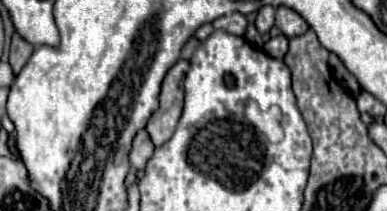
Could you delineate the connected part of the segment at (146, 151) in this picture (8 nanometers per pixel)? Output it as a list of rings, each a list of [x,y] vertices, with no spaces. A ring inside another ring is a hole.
[[[140,130],[134,138],[134,144],[132,144],[132,152],[130,152],[130,164],[136,168],[136,170],[144,170],[146,168],[146,162],[150,160],[150,156],[154,154],[154,142],[150,140],[148,132],[146,130]]]

